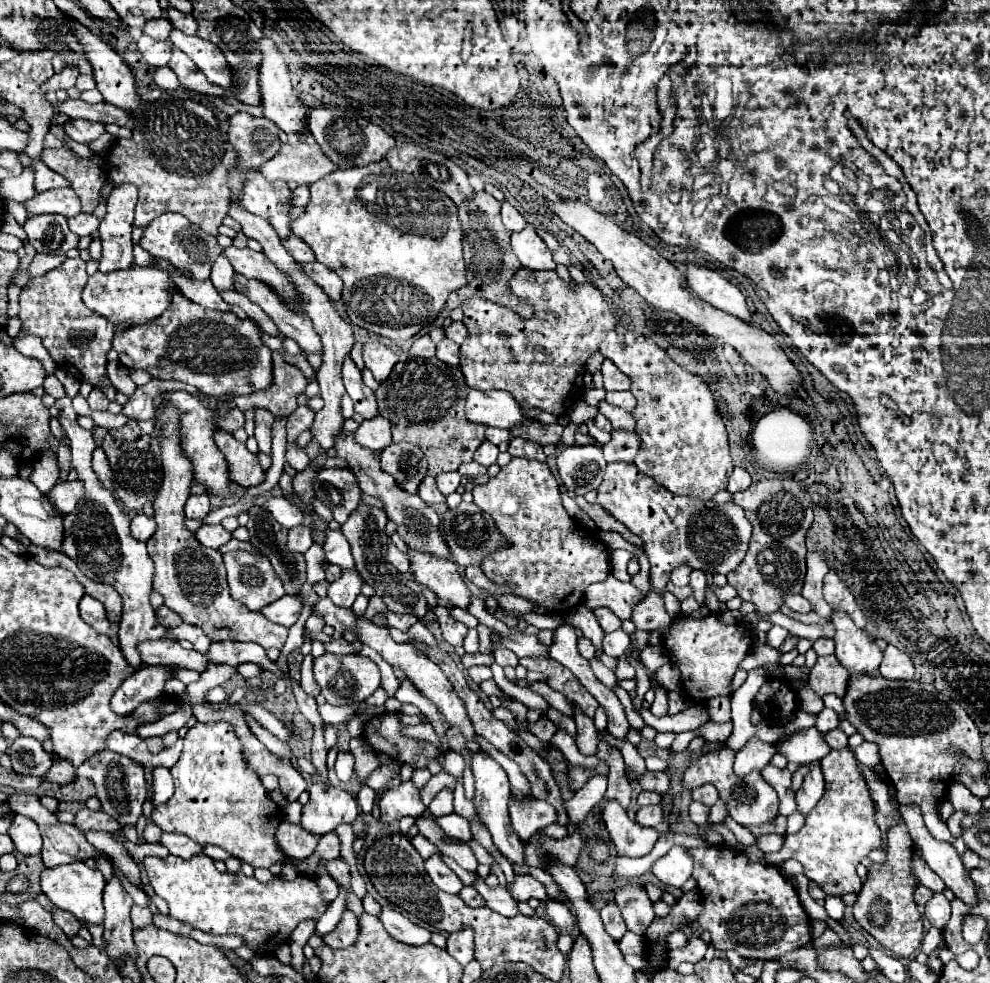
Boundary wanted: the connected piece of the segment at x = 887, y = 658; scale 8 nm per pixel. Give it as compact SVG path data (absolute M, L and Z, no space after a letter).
M888 645L884 649L884 661L880 665L880 675L884 679L912 681L914 679L914 665L904 651L900 651L894 645Z

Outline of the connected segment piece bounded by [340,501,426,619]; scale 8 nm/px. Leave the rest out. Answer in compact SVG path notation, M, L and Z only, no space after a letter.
M362 501L358 505L358 509L348 517L348 521L340 529L342 529L342 533L346 535L346 539L348 539L350 547L352 547L352 555L354 555L358 573L362 575L362 579L370 587L374 587L376 595L380 595L384 599L384 603L388 605L388 609L396 611L396 613L414 613L420 619L426 613L426 599L424 599L418 583L412 579L410 573L406 573L406 575L398 573L382 557L382 555L386 555L386 547L388 547L388 537L384 533L386 523L388 523L388 519L386 519L386 513L382 509L372 507L366 501Z

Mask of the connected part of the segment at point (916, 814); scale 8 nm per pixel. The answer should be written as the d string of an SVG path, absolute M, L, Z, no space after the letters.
M900 807L900 813L904 817L904 823L908 825L914 845L922 851L928 867L938 873L944 885L952 889L958 899L962 899L964 903L974 903L974 883L970 881L970 875L964 869L956 849L950 843L938 841L930 835L918 807Z

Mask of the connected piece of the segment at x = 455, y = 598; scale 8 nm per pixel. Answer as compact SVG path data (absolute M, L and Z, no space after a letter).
M410 551L410 563L410 571L418 583L432 589L442 601L468 609L472 591L468 589L468 583L460 575L456 563L448 559L432 559L432 555L420 555L418 551Z

